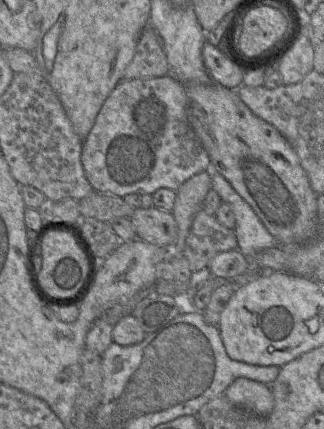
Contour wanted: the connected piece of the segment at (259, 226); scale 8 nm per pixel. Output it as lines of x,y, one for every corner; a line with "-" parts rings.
211,164
206,171
211,177
212,188
234,213
237,249
251,261
260,250
279,246
278,241
266,229
252,207
232,185

